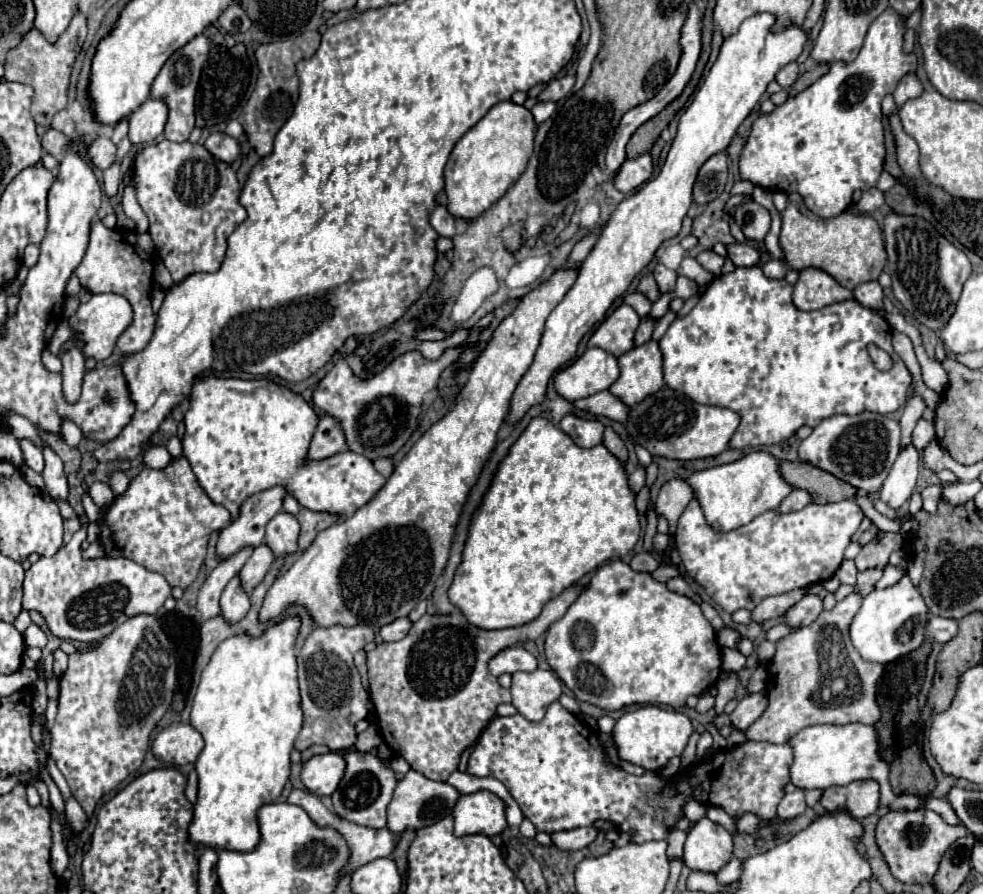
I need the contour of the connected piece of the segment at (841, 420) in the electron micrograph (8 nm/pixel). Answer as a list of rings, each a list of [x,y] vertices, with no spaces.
[[[858,413],[858,415],[832,415],[820,425],[816,425],[798,447],[798,457],[830,475],[850,483],[852,487],[878,493],[884,479],[888,477],[892,463],[896,461],[900,445],[900,425],[898,421],[884,417],[880,413]]]

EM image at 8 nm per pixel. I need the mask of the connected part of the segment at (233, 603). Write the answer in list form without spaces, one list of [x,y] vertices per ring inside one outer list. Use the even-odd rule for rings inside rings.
[[[234,575],[230,579],[230,583],[226,585],[226,589],[222,591],[220,607],[222,607],[222,617],[228,623],[236,623],[236,621],[240,621],[248,613],[250,599],[248,599],[246,591],[242,589],[242,583],[240,583],[238,575]]]

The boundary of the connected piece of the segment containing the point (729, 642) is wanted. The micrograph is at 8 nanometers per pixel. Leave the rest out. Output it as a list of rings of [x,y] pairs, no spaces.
[[[724,627],[718,635],[716,635],[716,641],[720,647],[736,647],[736,641],[740,639],[740,633],[734,631],[734,629],[728,629]]]

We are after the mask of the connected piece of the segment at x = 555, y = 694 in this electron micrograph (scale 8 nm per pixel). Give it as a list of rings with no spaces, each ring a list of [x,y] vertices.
[[[536,669],[532,673],[512,675],[512,705],[528,721],[540,721],[550,703],[558,701],[562,693],[560,679],[552,671]]]

